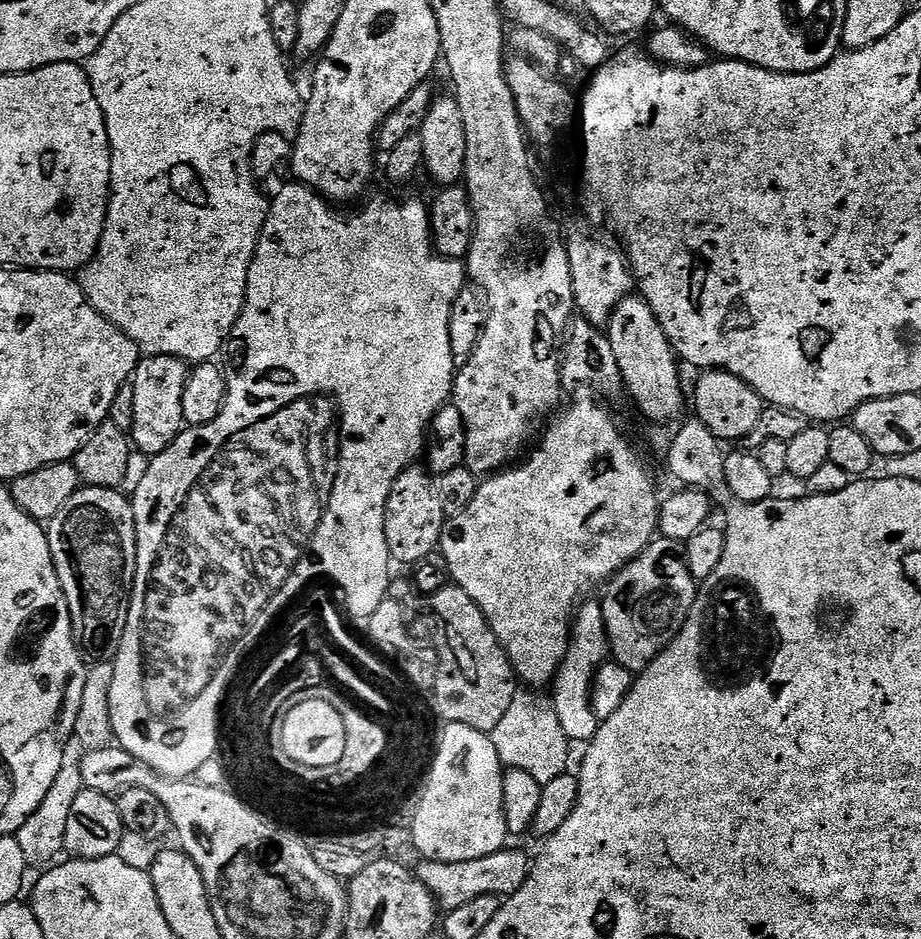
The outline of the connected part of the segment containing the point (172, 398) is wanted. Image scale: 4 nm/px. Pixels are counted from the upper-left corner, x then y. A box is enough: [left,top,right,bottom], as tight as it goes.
[130,356,189,458]

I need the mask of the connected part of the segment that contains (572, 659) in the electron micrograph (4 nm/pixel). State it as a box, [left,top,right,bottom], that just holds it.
[550,598,609,746]

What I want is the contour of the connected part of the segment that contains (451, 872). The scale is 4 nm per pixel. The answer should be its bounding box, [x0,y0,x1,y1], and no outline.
[415,850,530,910]

